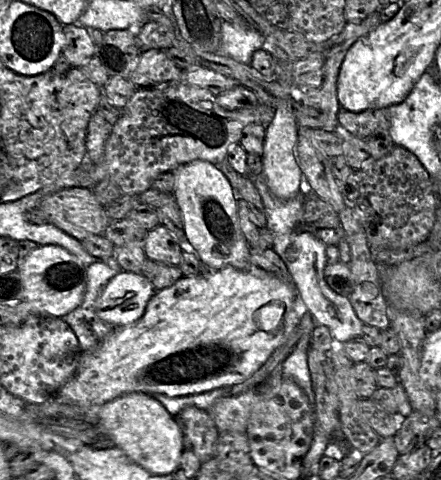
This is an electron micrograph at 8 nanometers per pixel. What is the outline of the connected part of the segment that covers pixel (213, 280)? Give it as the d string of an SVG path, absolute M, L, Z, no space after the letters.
M203 266L203 274L183 276L172 286L156 291L137 322L116 327L93 351L82 352L76 373L55 398L79 406L101 406L133 392L175 397L243 383L288 339L306 312L295 289L272 275L258 277L250 270L210 270Z

